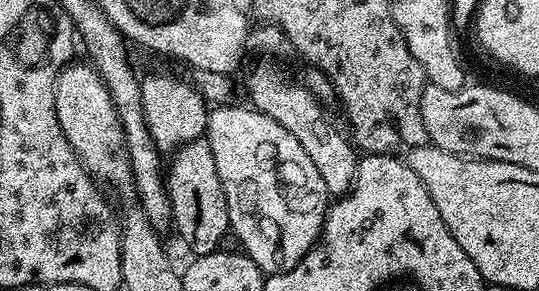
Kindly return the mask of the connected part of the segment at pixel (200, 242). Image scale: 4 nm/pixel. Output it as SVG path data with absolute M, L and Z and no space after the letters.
M207 138L187 140L180 150L175 152L170 159L170 170L166 175L168 196L172 202L172 221L174 231L177 231L190 246L196 255L208 255L221 246L220 243L230 231L228 221L228 206L226 205L226 193L222 189L222 181L218 177L218 165L214 165L214 153Z

